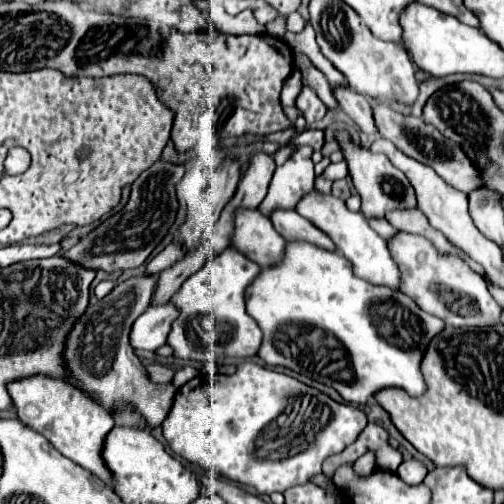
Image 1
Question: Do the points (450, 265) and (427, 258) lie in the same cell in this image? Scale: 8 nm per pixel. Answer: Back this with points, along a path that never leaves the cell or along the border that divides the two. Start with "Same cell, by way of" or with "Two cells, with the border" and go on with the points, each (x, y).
Same cell, by way of (439, 264)

